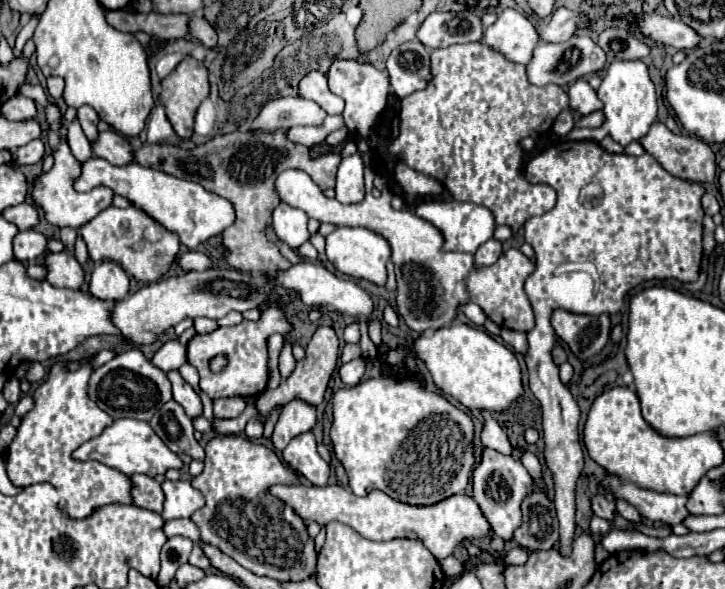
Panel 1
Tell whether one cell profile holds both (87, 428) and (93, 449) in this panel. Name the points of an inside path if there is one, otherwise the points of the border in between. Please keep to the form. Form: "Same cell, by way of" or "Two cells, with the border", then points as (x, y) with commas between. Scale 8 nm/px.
Two cells, with the border (113, 420), (112, 425), (104, 428), (104, 431), (99, 436), (88, 440), (72, 452), (73, 459), (79, 461), (98, 461), (113, 469)

